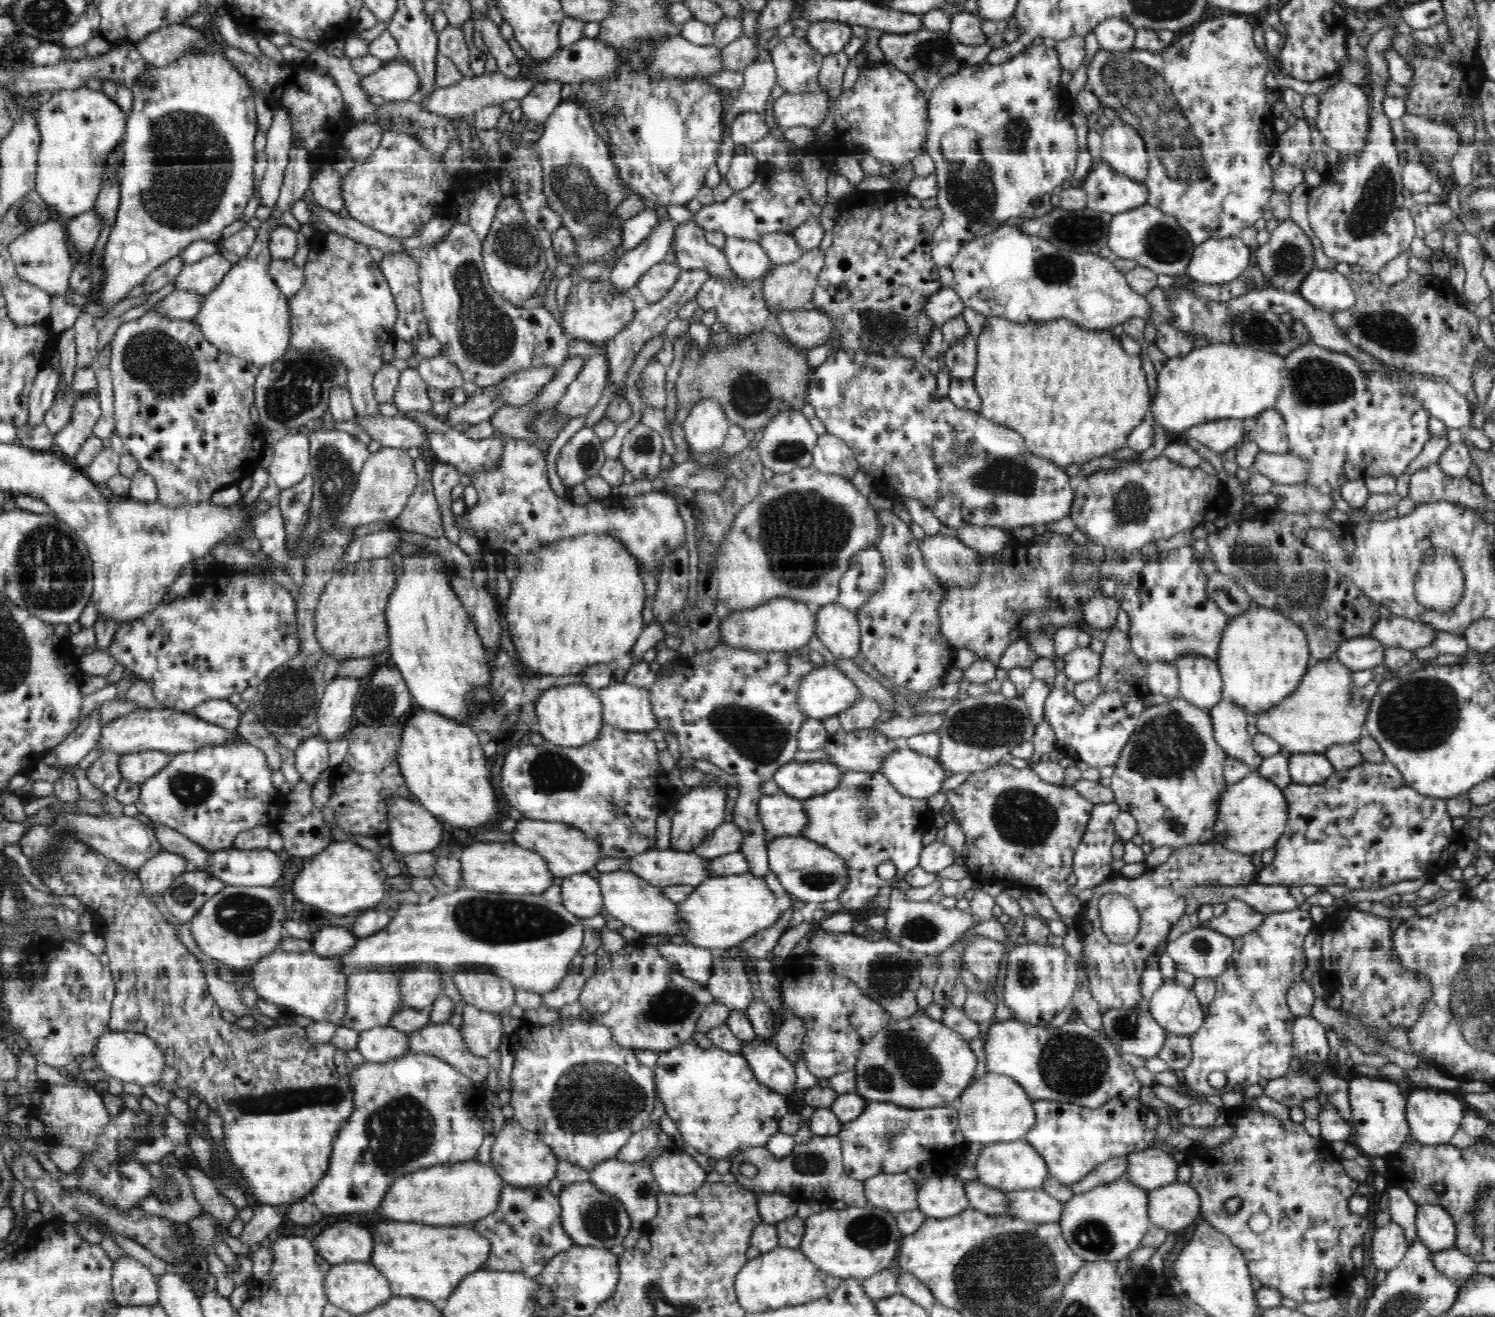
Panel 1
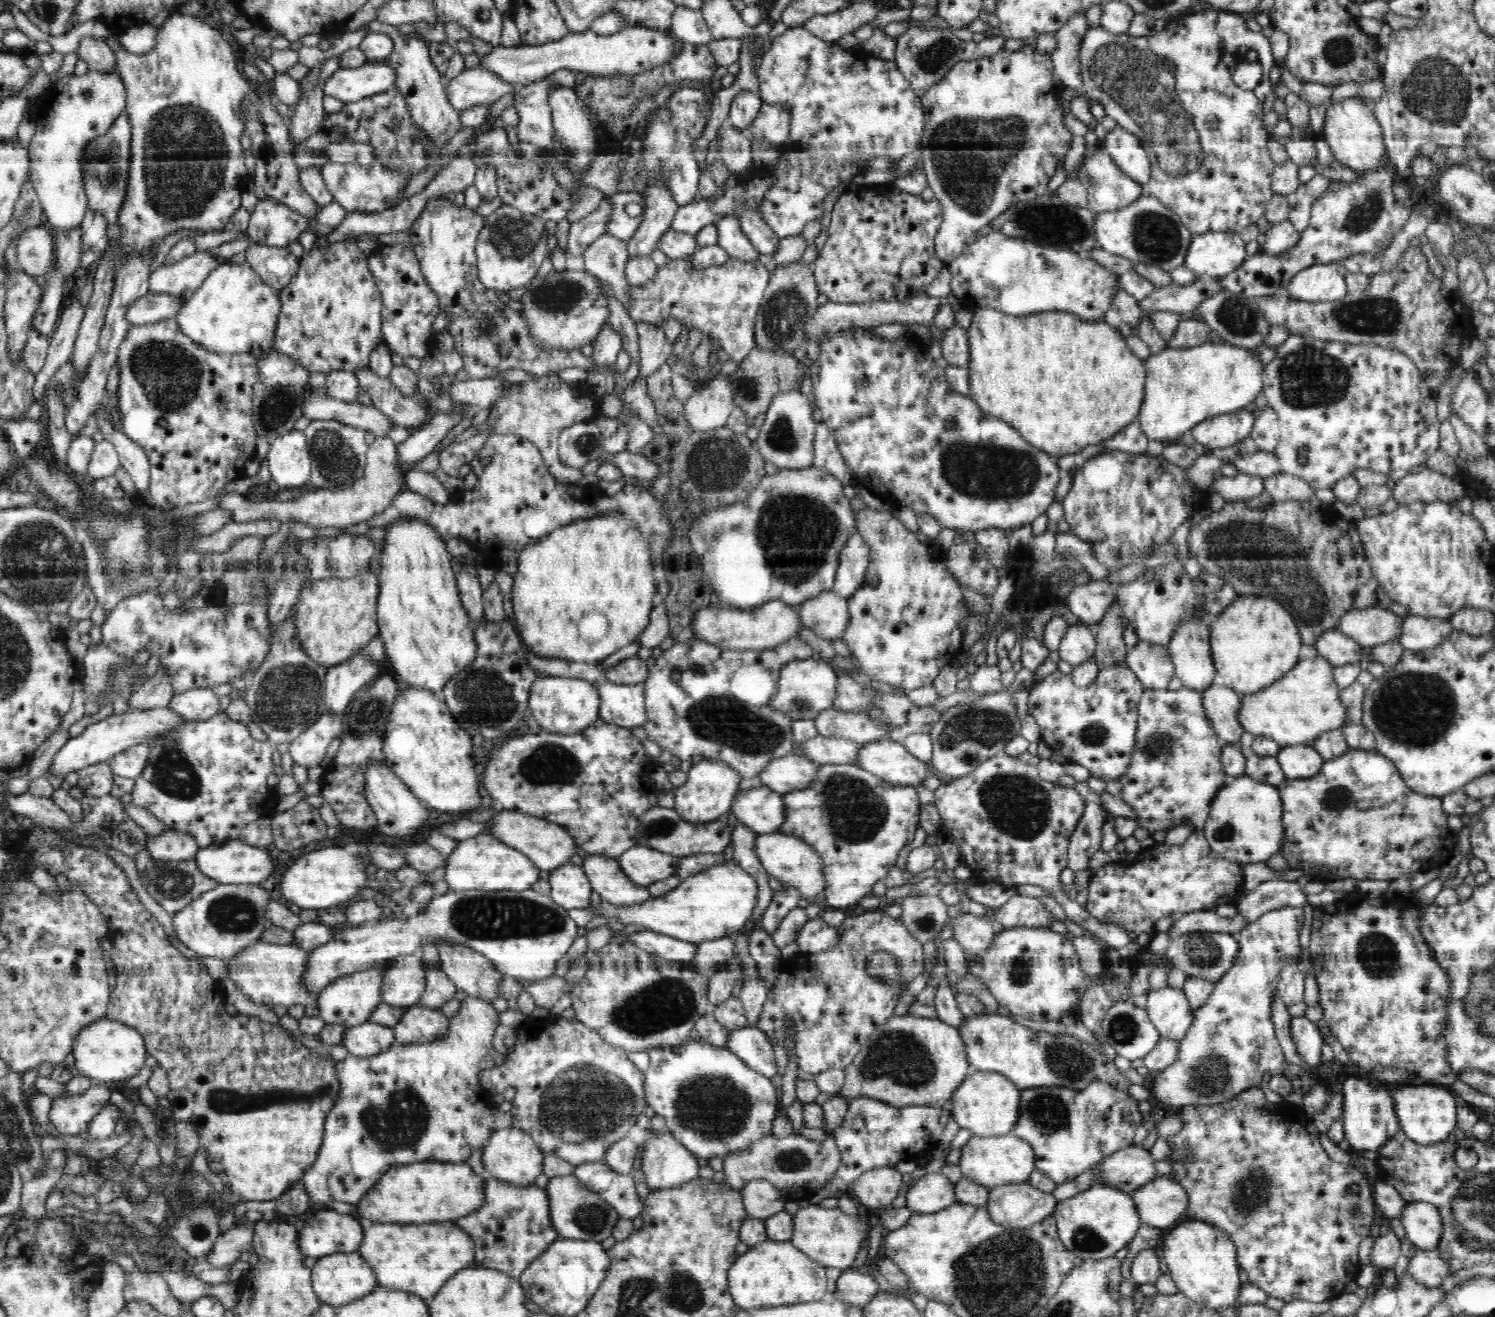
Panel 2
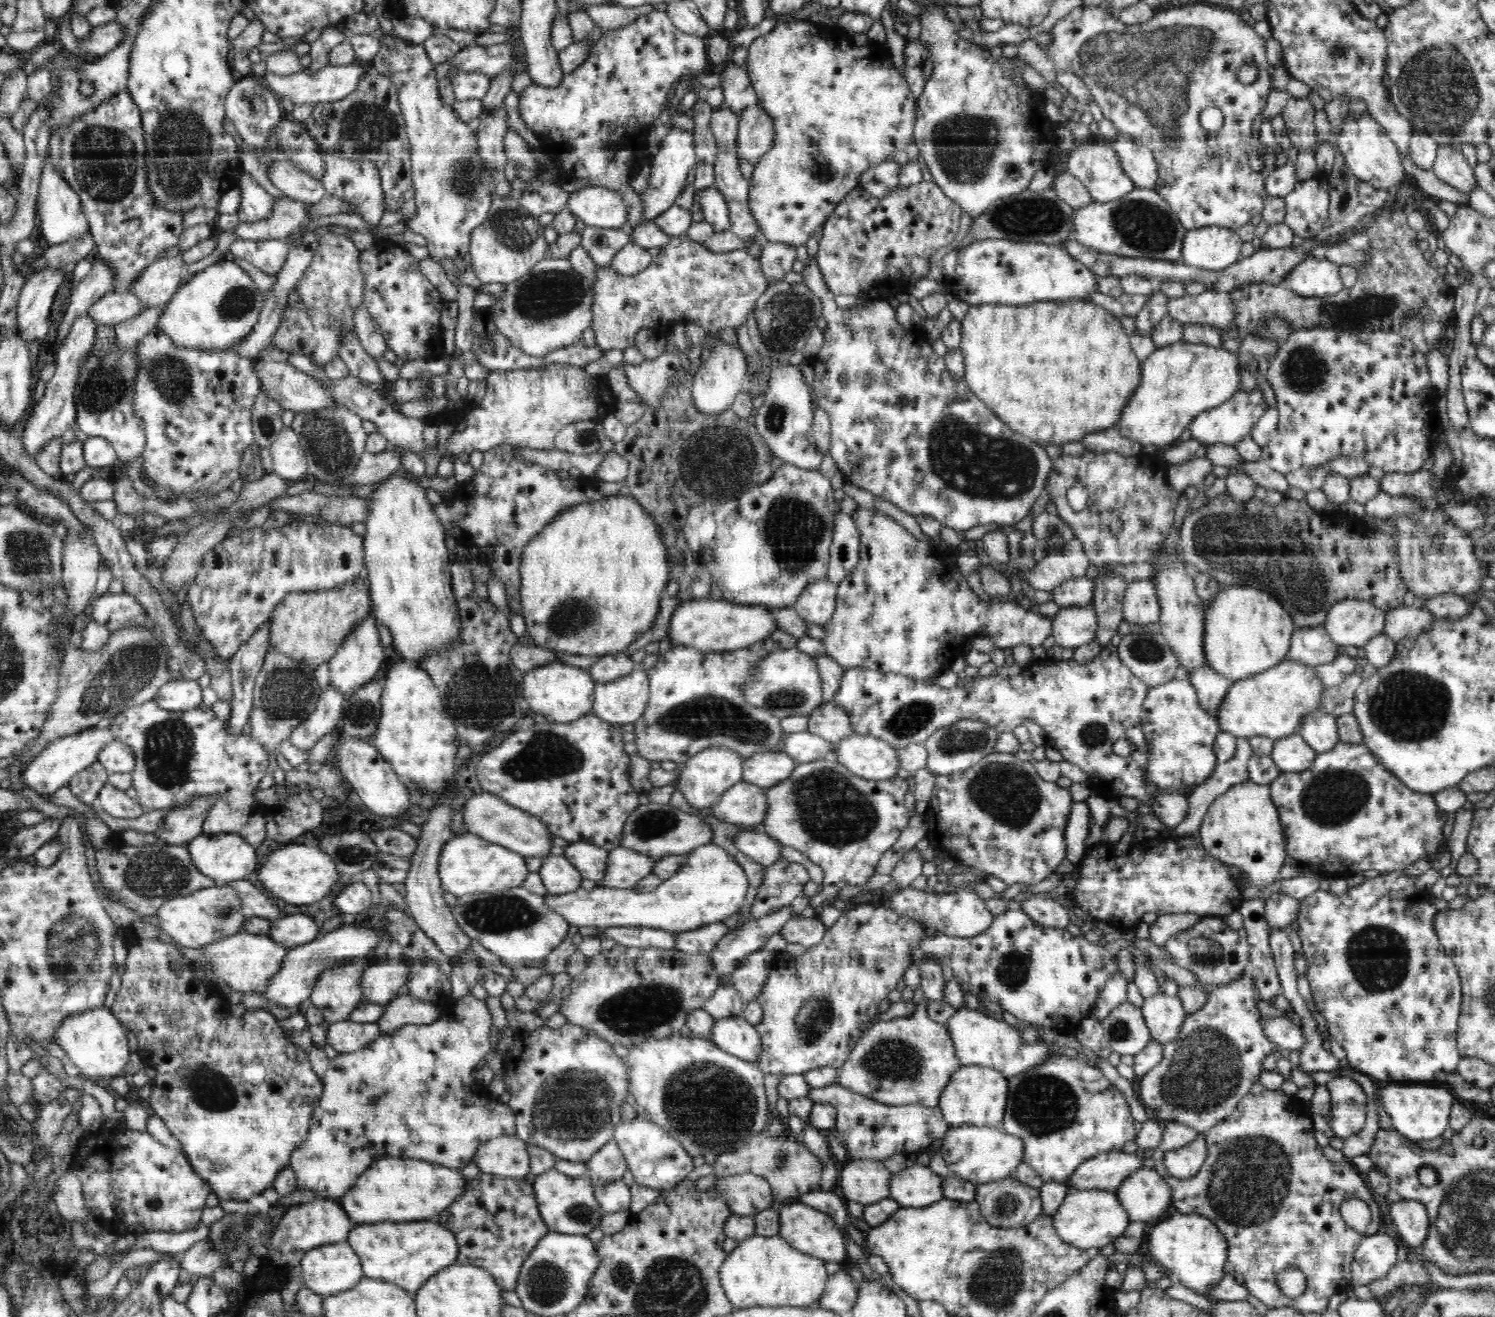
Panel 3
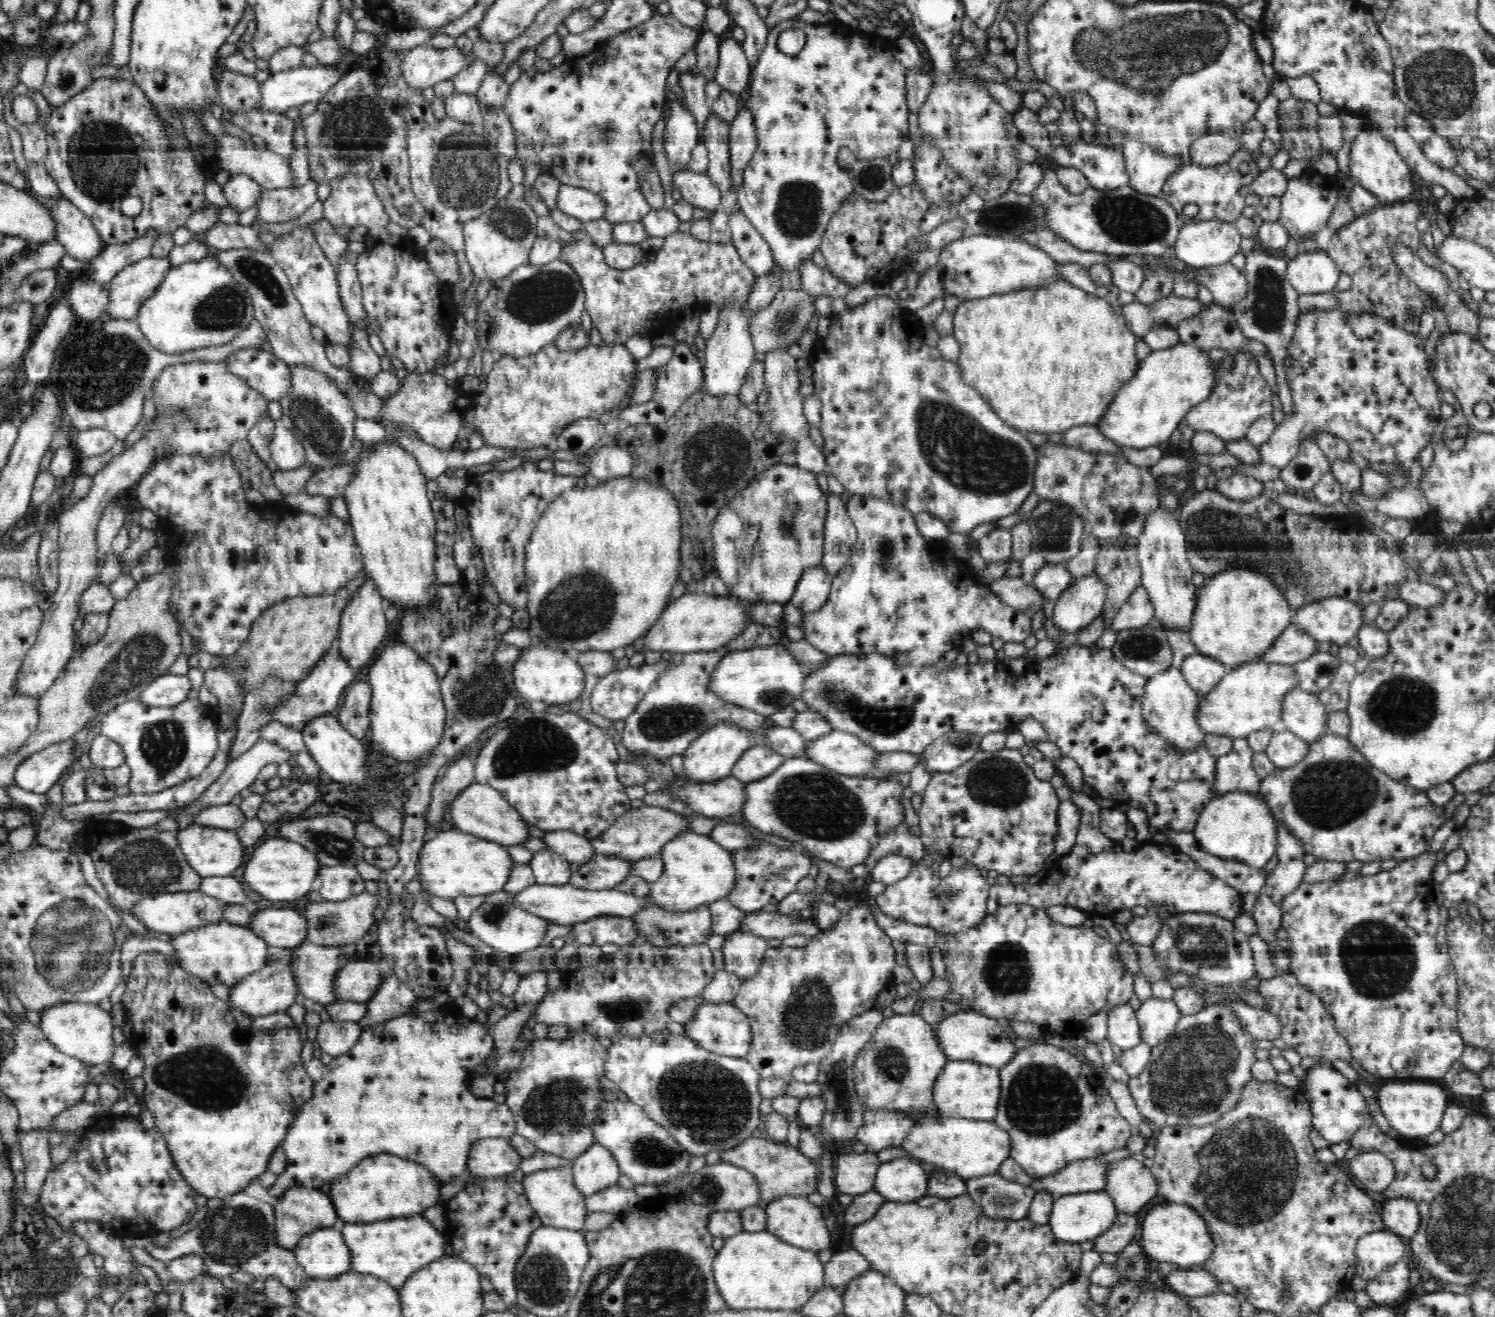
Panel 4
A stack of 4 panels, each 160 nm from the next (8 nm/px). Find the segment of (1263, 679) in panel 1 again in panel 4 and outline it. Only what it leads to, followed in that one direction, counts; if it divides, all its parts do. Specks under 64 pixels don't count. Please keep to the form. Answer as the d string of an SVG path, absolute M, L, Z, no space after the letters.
M1232 568L1218 571L1215 575L1206 576L1205 583L1197 587L1197 601L1189 636L1198 653L1224 663L1228 669L1238 668L1244 663L1260 661L1264 652L1268 652L1272 644L1276 644L1284 628L1291 624L1294 613L1295 610L1290 607L1274 581L1259 570Z

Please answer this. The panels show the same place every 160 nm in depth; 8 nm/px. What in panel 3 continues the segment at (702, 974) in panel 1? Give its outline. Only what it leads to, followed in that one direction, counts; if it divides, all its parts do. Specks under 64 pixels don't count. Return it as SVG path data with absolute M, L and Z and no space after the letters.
M620 927L595 930L600 940L612 938L620 945L629 945L634 948L656 947L664 950L675 948L675 935L670 931L646 927Z

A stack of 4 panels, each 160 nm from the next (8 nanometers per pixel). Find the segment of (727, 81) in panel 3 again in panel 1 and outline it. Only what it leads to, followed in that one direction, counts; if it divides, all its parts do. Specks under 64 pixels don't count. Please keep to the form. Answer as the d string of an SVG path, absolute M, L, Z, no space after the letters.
M748 111L733 119L730 132L734 144L748 146L770 134L770 127L764 121L764 115Z

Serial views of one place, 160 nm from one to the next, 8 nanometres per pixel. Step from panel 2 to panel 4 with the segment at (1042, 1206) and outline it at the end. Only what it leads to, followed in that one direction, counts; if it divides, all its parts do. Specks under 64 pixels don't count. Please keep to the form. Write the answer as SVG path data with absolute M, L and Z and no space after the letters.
M998 1173L965 1179L967 1194L992 1219L1027 1218L1036 1187L1009 1182Z

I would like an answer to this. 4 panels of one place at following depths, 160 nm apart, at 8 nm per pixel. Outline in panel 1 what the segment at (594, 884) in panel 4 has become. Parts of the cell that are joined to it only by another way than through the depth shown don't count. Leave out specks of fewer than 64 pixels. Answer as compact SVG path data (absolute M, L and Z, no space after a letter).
M652 847L628 858L625 869L652 886L698 886L712 877L707 871L707 859L694 853L684 853Z

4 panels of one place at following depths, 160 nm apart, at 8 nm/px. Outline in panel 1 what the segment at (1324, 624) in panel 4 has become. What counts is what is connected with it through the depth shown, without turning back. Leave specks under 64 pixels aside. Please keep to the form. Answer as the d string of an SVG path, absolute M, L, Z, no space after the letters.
M1391 614L1387 618L1380 617L1371 628L1369 636L1376 638L1384 647L1414 651L1434 642L1435 629L1427 624Z

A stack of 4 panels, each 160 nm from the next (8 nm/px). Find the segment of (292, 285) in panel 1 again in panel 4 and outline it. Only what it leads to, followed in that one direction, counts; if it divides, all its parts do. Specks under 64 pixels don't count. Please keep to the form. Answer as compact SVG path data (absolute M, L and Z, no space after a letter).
M219 221L212 229L206 230L200 238L212 251L252 248L259 252L270 253L270 246L260 242L259 233L254 228L238 223L223 224Z

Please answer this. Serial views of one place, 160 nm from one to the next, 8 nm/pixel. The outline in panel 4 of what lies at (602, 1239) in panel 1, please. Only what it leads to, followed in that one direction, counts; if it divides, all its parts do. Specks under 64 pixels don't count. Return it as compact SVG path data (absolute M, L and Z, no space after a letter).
M546 1168L527 1174L521 1182L526 1198L544 1226L580 1231L586 1215L586 1197L576 1189L571 1168Z

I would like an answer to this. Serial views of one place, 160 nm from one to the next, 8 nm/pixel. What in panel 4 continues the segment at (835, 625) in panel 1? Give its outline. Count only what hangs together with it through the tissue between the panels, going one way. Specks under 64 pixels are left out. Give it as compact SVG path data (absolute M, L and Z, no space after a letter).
M823 565L807 568L790 601L802 613L816 612L828 600L833 582Z

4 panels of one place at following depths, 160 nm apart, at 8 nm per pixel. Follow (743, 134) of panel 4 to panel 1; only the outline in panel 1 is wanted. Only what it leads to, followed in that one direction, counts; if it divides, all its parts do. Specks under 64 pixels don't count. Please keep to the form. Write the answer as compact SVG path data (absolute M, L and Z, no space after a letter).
M823 90L816 94L786 94L774 102L772 116L778 128L808 126L814 128L827 117L829 94Z

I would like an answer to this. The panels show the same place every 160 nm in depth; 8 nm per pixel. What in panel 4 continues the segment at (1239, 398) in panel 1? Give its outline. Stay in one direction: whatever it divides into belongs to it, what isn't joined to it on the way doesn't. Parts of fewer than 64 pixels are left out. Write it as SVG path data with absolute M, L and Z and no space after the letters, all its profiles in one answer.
M1180 342L1164 350L1152 351L1144 360L1140 361L1136 374L1119 388L1106 414L1095 427L1105 438L1120 447L1142 449L1166 443L1172 432L1183 422L1187 412L1206 400L1211 394L1215 385L1213 372L1214 369L1208 359L1207 351L1194 344Z

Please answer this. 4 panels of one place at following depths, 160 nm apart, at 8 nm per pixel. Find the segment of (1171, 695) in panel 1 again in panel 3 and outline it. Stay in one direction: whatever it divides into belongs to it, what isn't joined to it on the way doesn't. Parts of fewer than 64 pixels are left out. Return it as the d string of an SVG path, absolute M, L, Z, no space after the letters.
M1158 631L1126 634L1117 650L1125 666L1149 688L1174 680L1180 665L1164 635Z

